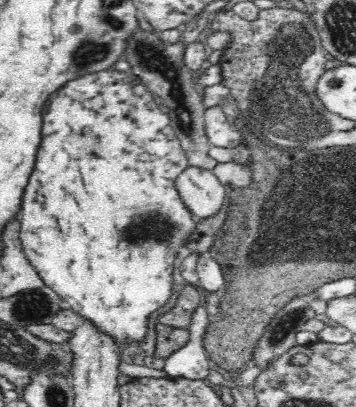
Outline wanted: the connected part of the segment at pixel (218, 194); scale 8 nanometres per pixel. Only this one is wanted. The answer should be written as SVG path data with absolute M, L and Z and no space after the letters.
M188 165L175 180L186 208L199 219L215 215L225 201L225 187L212 170Z

